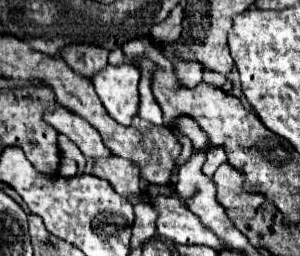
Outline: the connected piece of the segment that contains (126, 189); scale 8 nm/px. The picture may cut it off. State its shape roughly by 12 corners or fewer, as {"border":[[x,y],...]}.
{"border":[[122,157],[94,159],[94,173],[116,193],[140,193],[138,165]]}

